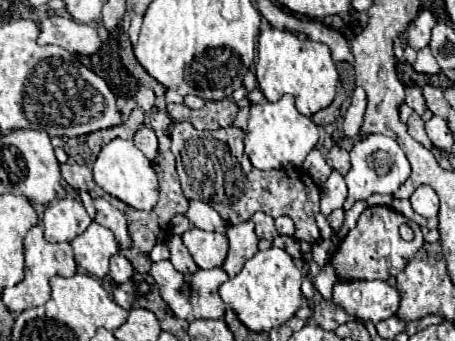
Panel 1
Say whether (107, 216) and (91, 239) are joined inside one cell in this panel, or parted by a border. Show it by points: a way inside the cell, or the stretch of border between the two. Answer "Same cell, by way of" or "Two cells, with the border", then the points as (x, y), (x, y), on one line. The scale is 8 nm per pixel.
Two cells, with the border (95, 221), (99, 223), (99, 225), (107, 227), (107, 229), (110, 229), (115, 234), (118, 244), (120, 245), (120, 248)

